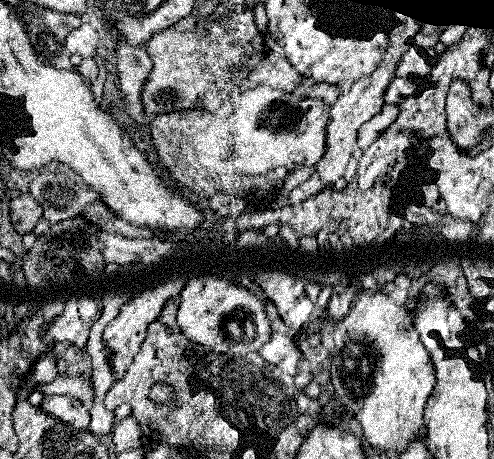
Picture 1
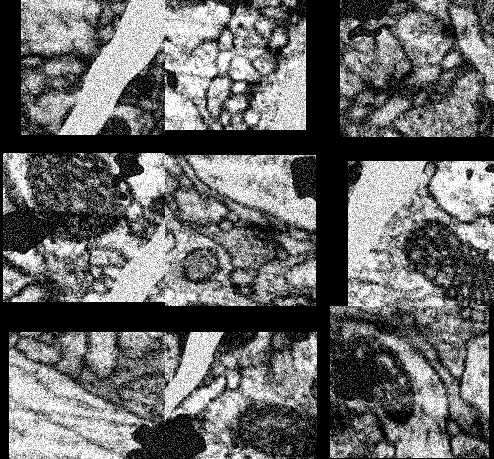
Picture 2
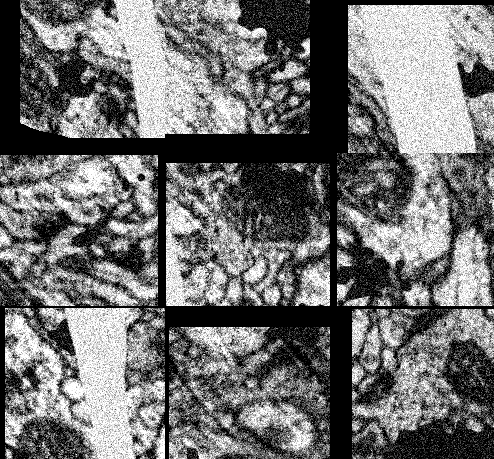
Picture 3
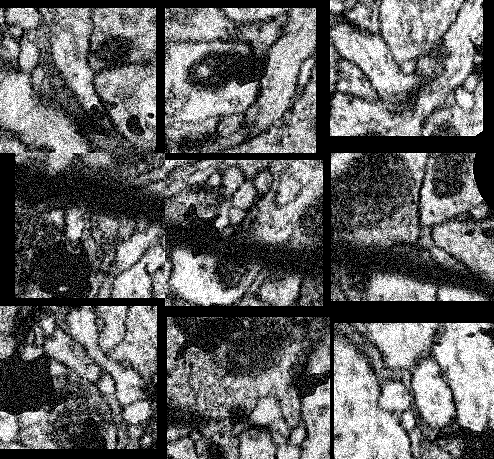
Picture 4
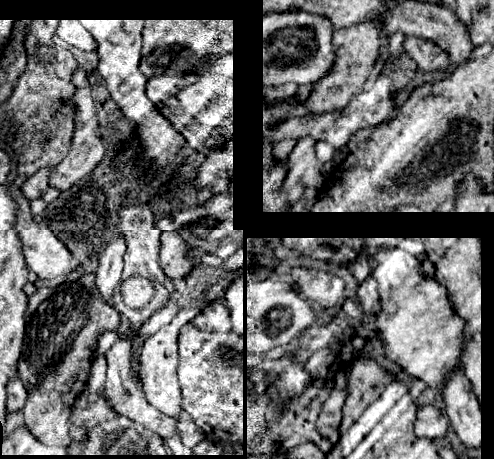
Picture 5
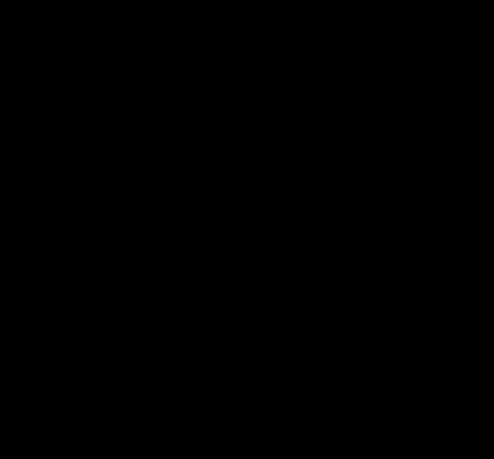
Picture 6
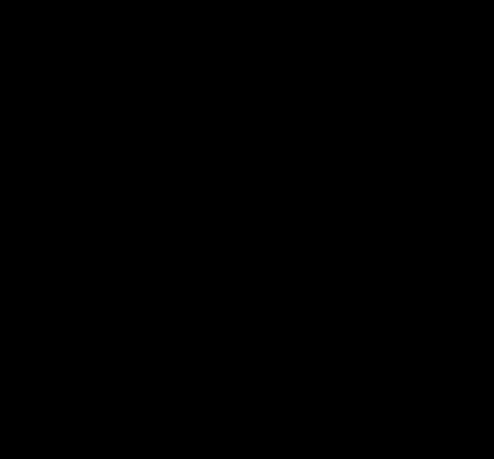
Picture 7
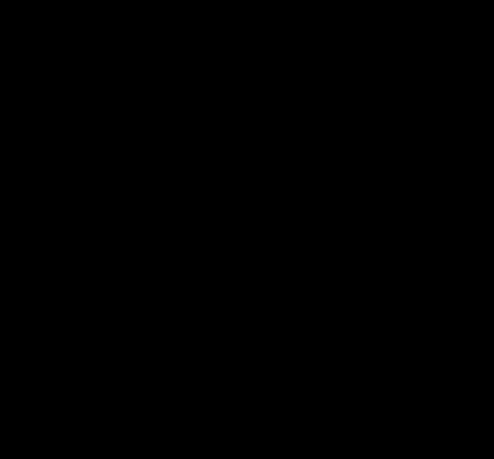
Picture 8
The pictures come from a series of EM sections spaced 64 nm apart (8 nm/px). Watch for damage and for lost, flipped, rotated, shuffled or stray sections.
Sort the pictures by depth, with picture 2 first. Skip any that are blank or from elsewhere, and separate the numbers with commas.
2, 3, 1, 4, 5

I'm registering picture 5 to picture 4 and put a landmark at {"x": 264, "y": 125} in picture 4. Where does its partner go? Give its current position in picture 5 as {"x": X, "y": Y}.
{"x": 347, "y": 91}

